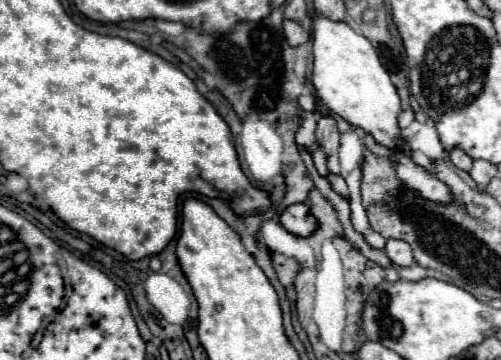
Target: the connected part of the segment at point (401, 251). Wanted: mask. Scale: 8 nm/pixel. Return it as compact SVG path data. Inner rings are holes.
M388 240L386 242L386 254L388 258L396 264L396 266L412 266L414 264L414 256L412 256L412 250L406 242L402 240Z

